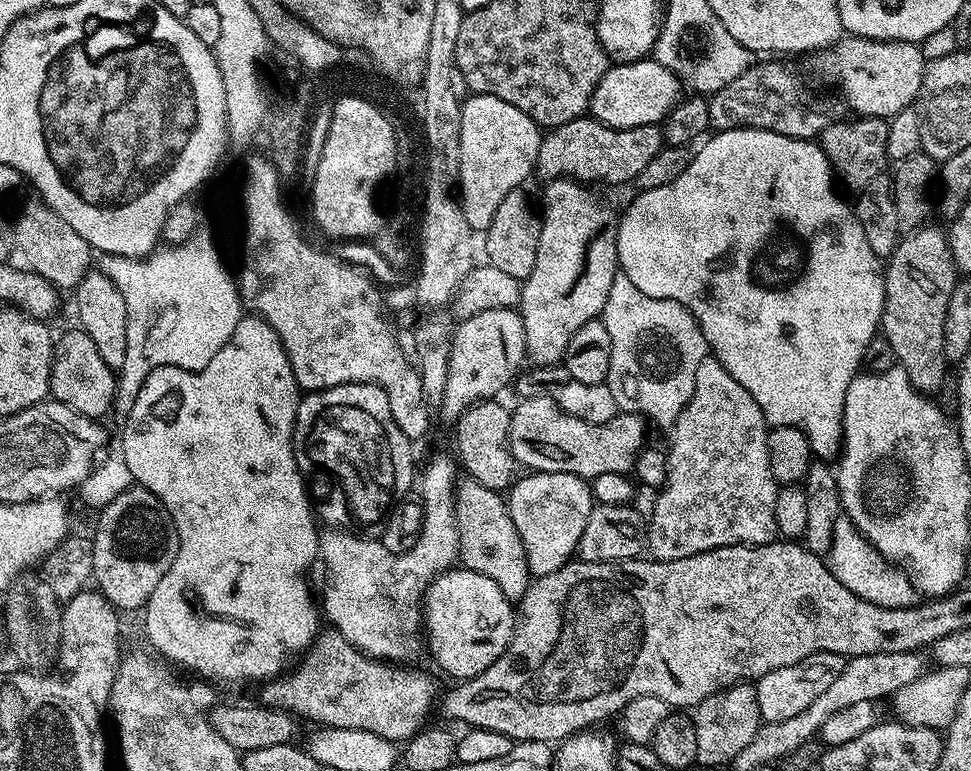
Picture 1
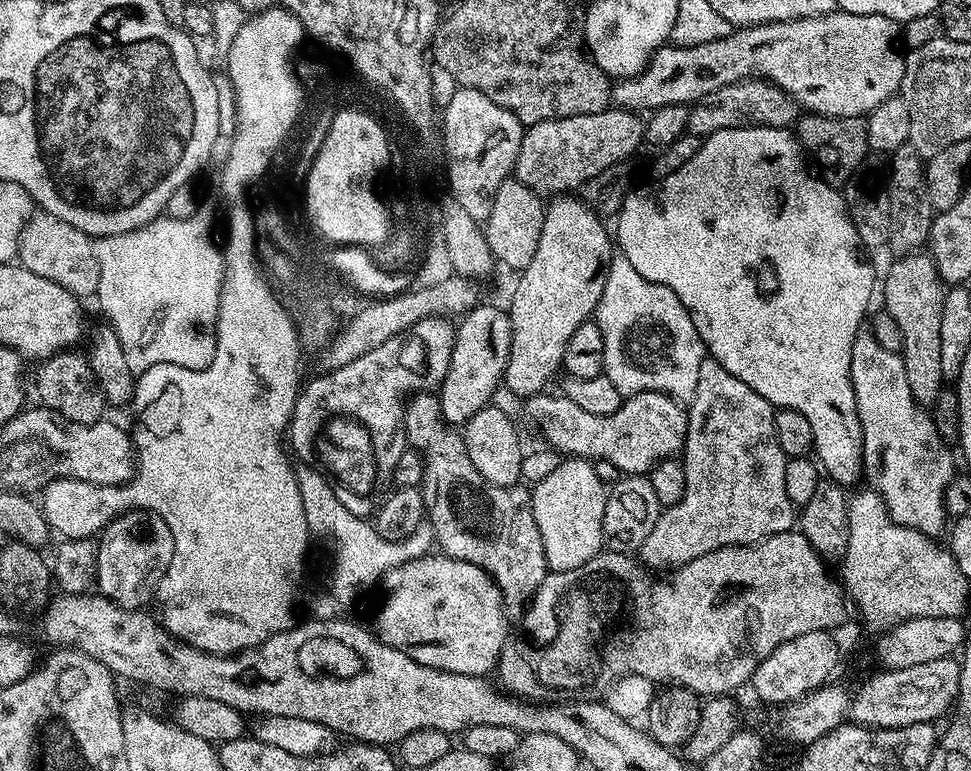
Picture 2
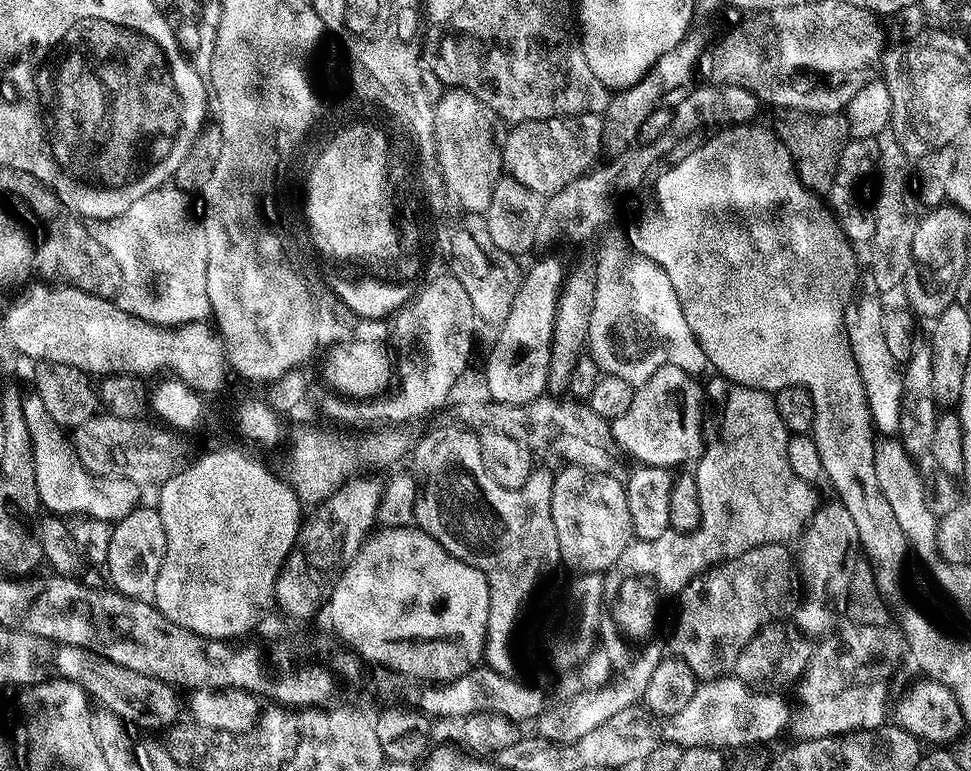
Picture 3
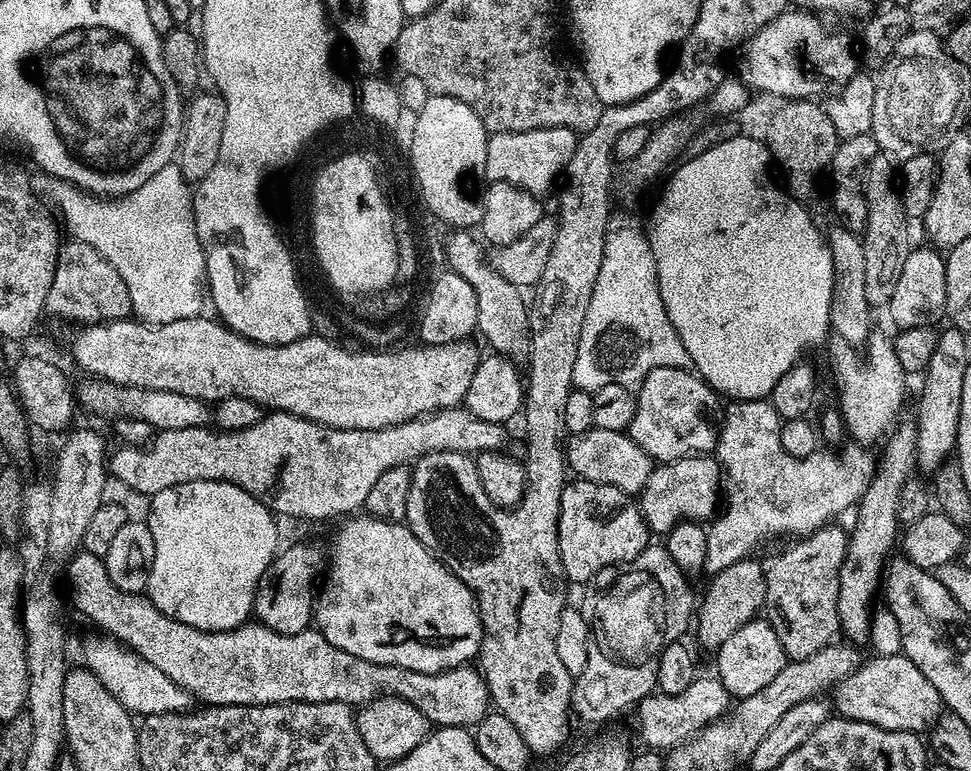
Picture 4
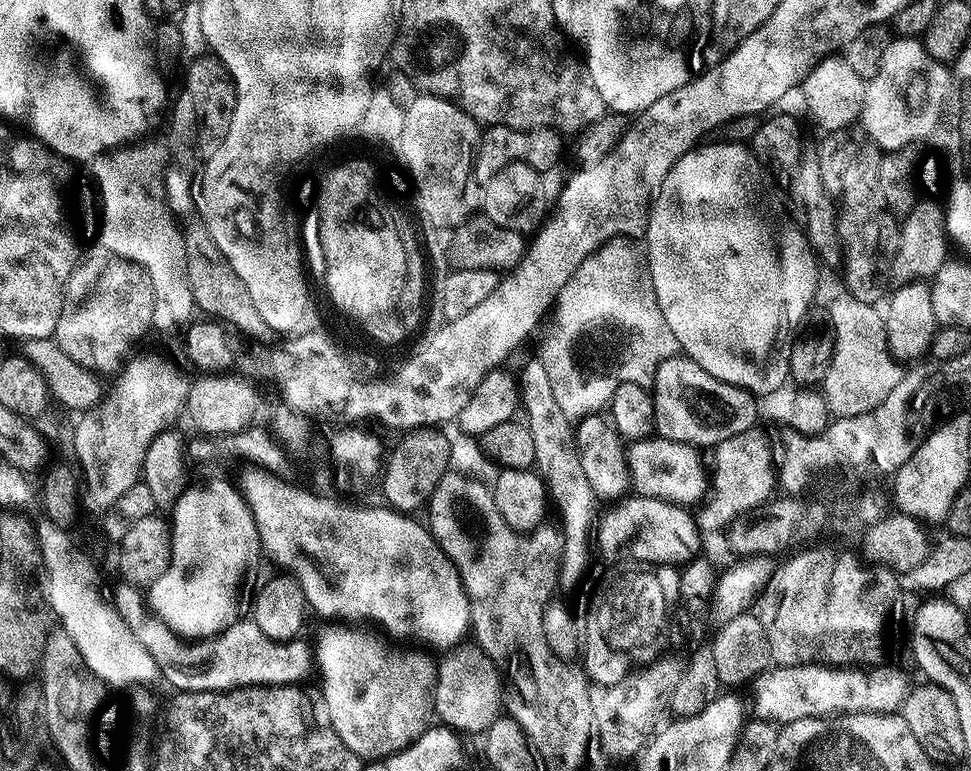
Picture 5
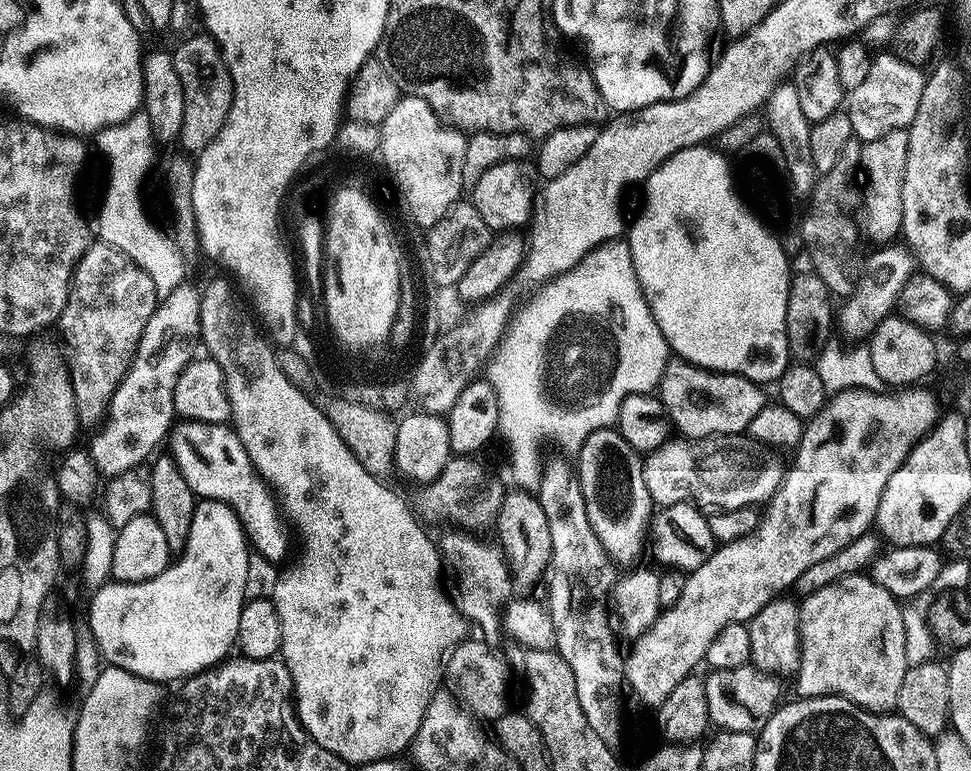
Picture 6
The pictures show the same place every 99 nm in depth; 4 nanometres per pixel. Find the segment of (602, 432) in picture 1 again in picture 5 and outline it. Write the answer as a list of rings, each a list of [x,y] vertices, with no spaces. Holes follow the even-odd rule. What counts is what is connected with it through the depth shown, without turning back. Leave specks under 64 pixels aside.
[[[683,354],[666,358],[666,362],[662,362],[656,367],[656,373],[650,381],[650,395],[655,435],[662,439],[672,440],[674,443],[691,446],[701,446],[700,444],[715,446],[726,438],[736,436],[739,432],[749,431],[753,427],[753,397],[742,388],[736,388],[732,384],[727,384],[710,374],[706,374],[706,370],[702,370],[702,366],[698,366],[698,362],[694,362]]]

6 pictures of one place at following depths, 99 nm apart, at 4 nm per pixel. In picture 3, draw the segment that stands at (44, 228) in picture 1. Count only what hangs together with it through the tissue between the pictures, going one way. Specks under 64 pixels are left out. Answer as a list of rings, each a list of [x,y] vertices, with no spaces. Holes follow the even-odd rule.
[[[83,223],[80,224],[60,224],[45,234],[44,241],[35,245],[35,271],[41,272],[45,281],[60,286],[81,288],[83,292],[91,292],[93,296],[101,298],[115,297],[120,287],[120,271],[116,269],[112,255],[102,250],[91,231],[87,227],[84,229]]]

